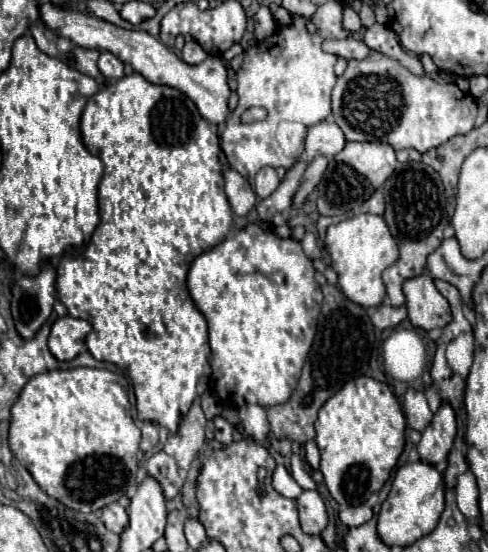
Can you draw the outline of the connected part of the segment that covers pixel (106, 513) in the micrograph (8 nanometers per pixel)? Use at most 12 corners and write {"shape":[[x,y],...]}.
{"shape":[[119,503],[103,507],[105,527],[121,535],[127,527],[125,509]]}

